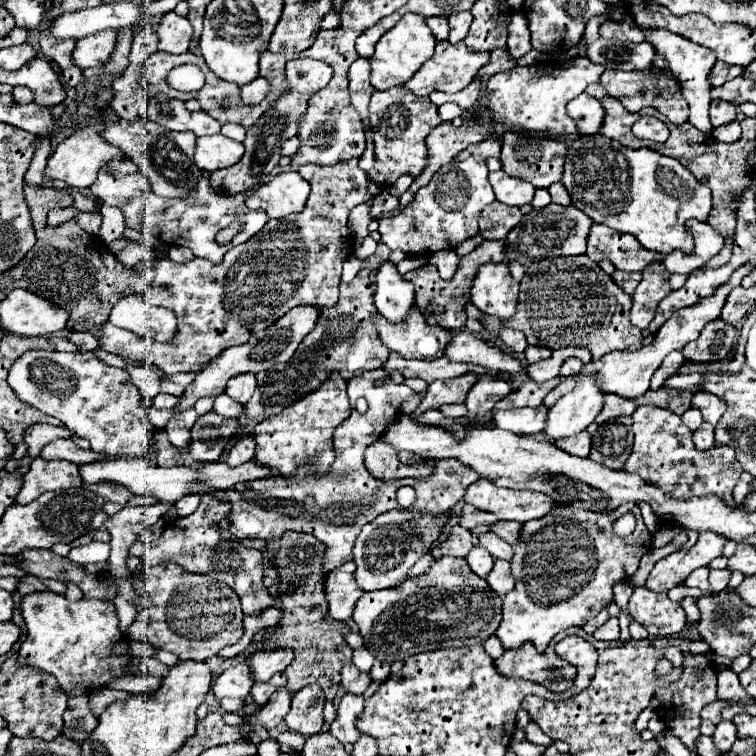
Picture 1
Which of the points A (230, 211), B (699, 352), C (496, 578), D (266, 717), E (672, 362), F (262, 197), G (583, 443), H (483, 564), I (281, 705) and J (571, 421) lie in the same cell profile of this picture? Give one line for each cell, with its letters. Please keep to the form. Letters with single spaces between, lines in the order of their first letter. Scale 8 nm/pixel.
A
B
C
D I
E
F
G
H
J

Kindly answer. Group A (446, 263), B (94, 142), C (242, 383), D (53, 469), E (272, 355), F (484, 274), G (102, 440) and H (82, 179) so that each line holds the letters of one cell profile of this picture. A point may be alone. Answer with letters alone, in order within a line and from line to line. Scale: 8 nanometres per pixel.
A
B H
C
D
E
F
G

